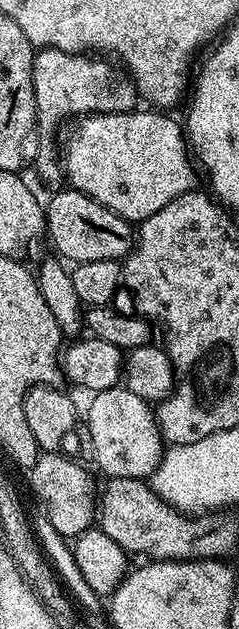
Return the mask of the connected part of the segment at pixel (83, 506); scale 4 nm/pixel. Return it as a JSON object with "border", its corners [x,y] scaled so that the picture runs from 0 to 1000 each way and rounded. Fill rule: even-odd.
{"border":[[[247,717],[172,719],[134,738],[151,747],[151,777],[167,777],[151,797],[192,811],[230,844],[272,857],[314,857],[389,839],[410,816],[410,771],[385,766],[381,755],[335,738],[331,731]]]}

